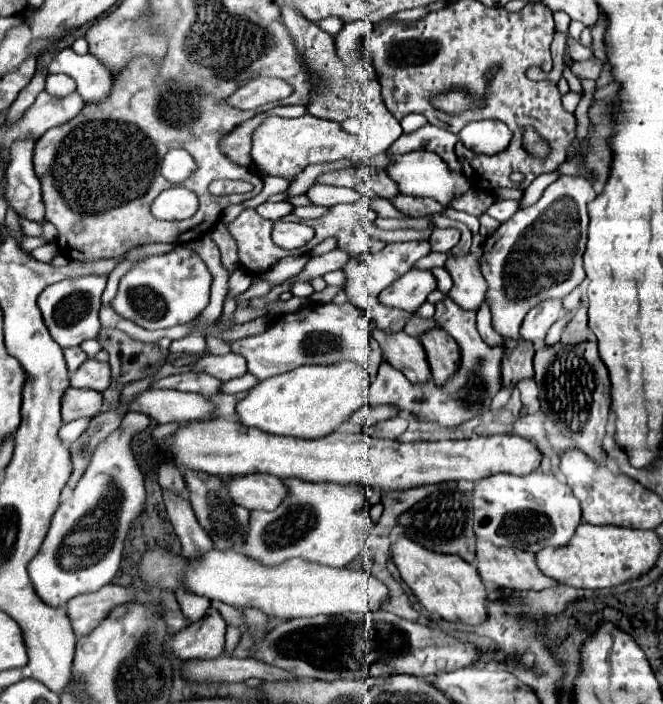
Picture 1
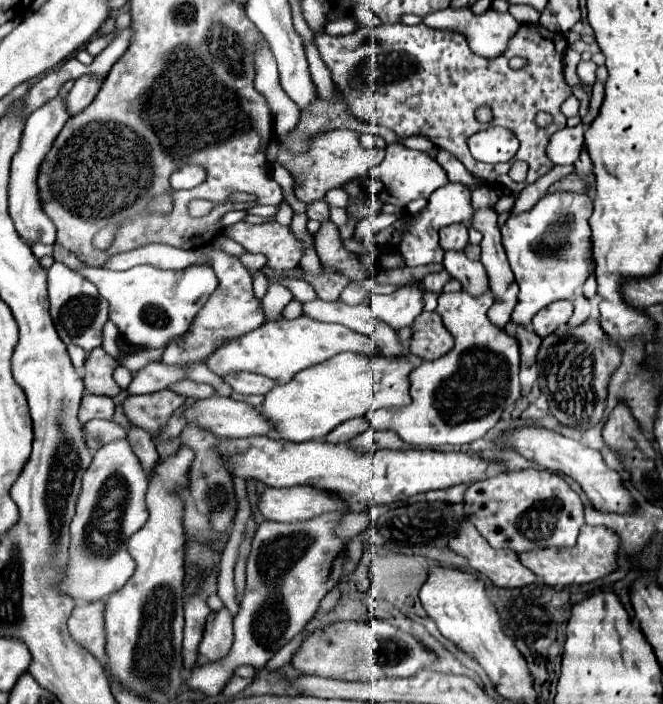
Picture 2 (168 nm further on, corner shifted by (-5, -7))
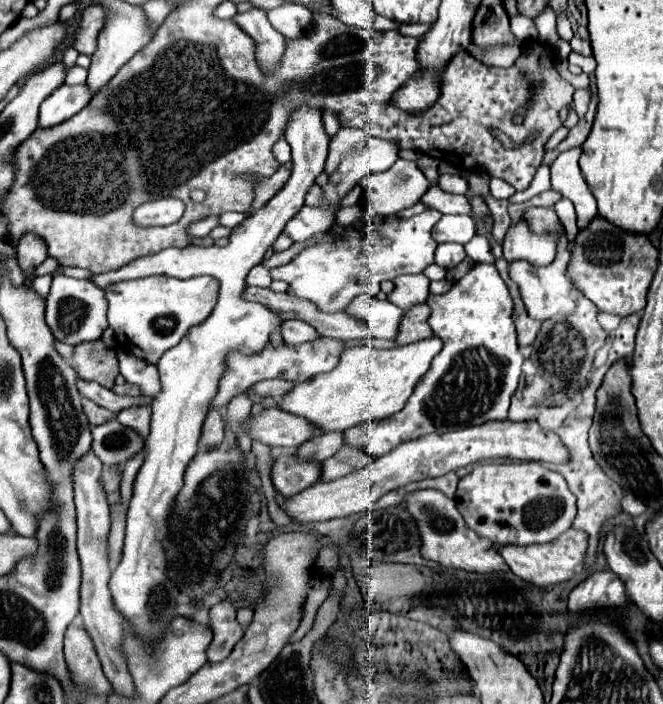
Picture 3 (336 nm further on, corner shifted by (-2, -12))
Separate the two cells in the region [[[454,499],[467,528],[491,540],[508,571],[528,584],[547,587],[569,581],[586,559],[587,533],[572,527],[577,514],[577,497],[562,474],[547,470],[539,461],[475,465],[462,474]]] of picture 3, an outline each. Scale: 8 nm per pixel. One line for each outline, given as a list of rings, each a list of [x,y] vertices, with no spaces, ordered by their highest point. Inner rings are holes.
[[[515,462],[515,464],[475,465],[462,474],[454,499],[467,528],[491,540],[492,544],[517,544],[528,546],[552,542],[573,525],[577,514],[577,497],[571,492],[565,477],[559,472],[547,470],[538,462]]]
[[[569,528],[563,532],[558,539],[540,544],[530,544],[528,546],[517,544],[498,544],[497,553],[514,576],[518,576],[524,582],[540,587],[547,587],[553,584],[569,581],[584,563],[588,546],[588,536],[586,532]]]

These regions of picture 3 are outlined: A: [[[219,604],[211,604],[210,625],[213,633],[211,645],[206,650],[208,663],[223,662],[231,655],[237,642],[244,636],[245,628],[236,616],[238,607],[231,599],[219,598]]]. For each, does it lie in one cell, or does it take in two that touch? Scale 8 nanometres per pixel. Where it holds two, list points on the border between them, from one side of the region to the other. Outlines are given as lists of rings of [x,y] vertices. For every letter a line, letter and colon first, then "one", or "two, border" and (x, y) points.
A: one

